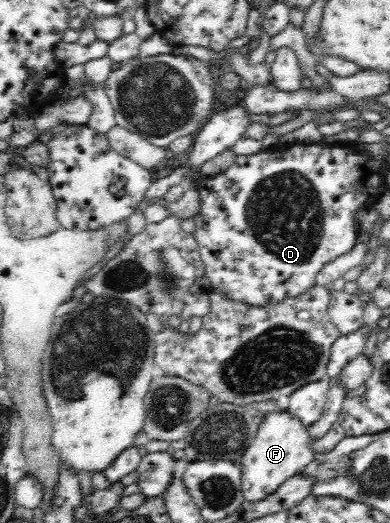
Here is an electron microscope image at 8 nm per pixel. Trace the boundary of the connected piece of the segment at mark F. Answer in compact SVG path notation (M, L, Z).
M280 409L266 413L262 417L256 437L241 457L239 466L242 476L242 489L245 501L258 502L265 499L274 489L278 489L289 477L295 476L304 465L310 463L315 456L309 426L291 410Z

